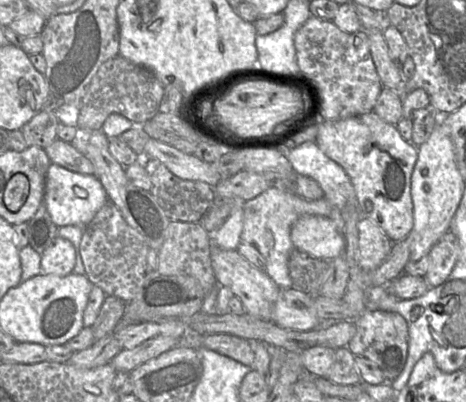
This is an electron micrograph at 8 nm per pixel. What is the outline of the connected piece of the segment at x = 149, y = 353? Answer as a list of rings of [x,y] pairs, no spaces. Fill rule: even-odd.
[[[170,336],[153,337],[132,349],[122,350],[114,356],[110,364],[117,372],[131,372],[138,366],[176,347],[179,339]]]

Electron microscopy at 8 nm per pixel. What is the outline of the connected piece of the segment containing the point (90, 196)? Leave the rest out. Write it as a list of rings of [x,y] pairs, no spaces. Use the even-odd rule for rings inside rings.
[[[52,162],[49,165],[45,179],[44,203],[56,226],[86,226],[108,200],[102,183],[95,175],[72,172]]]

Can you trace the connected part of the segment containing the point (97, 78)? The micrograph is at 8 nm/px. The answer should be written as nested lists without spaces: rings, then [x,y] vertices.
[[[117,55],[102,64],[91,79],[79,108],[77,128],[85,132],[101,130],[112,113],[126,117],[134,125],[142,125],[159,112],[164,92],[165,86],[152,71]]]

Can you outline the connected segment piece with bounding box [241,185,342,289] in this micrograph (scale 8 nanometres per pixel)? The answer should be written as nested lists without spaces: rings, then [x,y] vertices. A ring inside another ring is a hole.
[[[272,185],[266,191],[257,197],[247,200],[243,203],[243,230],[241,233],[241,241],[253,245],[265,259],[265,272],[273,280],[280,289],[289,289],[292,287],[292,279],[289,275],[288,260],[294,245],[291,241],[291,223],[301,215],[316,215],[330,217],[333,219],[342,232],[342,217],[338,208],[333,208],[332,205],[323,197],[318,200],[308,200],[302,196],[295,195],[285,189],[284,185]]]

